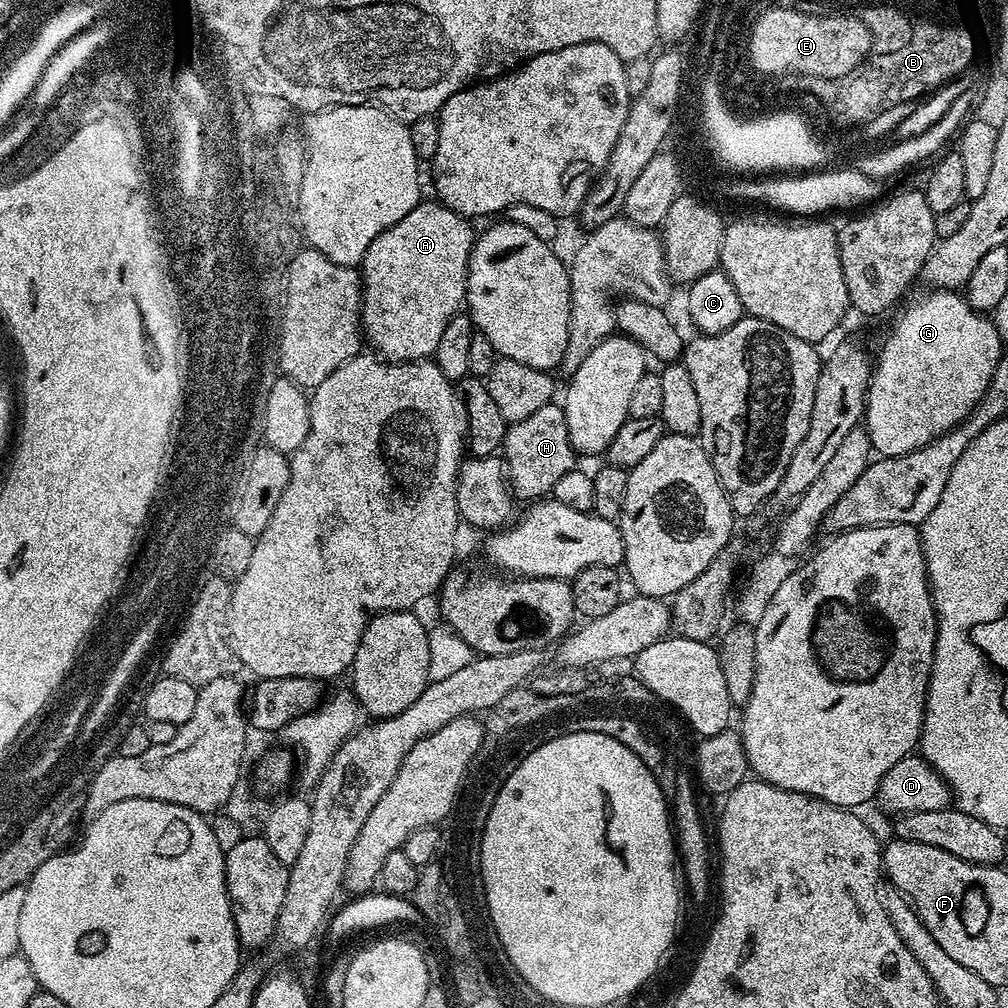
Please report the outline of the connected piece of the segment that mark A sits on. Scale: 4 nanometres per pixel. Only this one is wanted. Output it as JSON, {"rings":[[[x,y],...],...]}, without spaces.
{"rings":[[[421,202],[401,221],[378,234],[362,263],[363,335],[389,362],[415,362],[435,357],[446,326],[465,307],[468,294],[468,263],[474,231],[467,219],[444,204]]]}

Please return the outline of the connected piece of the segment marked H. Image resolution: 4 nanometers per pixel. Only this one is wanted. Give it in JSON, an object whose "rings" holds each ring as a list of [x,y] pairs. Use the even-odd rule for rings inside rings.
{"rings":[[[559,403],[542,406],[530,418],[524,418],[517,424],[509,424],[502,445],[506,457],[508,483],[515,495],[524,502],[535,502],[551,493],[554,482],[562,474],[577,467],[578,454],[572,449],[570,430],[566,430],[566,414]]]}

